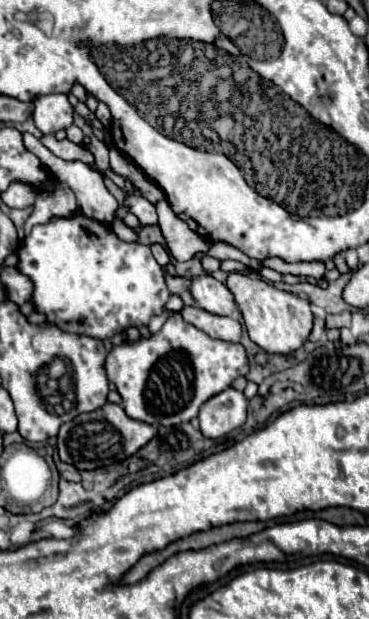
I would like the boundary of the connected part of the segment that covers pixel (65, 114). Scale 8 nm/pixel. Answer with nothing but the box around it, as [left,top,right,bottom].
[34,95,74,135]

